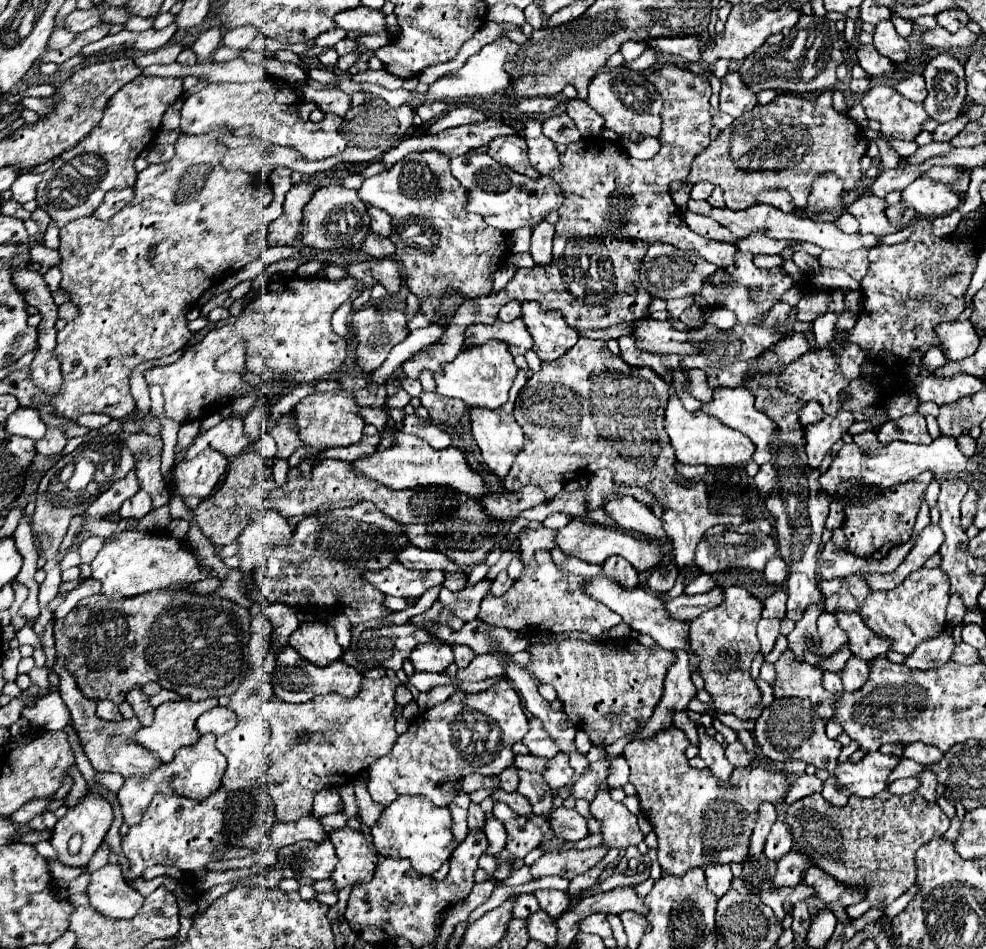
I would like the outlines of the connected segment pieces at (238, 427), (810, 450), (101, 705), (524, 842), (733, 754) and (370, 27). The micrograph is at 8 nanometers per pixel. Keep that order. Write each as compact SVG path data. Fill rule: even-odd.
M227 418L227 420L219 422L217 426L213 426L211 430L199 434L195 438L195 442L191 444L191 448L187 448L185 460L191 460L205 448L213 448L213 450L221 452L225 458L233 458L239 452L247 450L249 446L251 446L251 442L247 440L245 432L243 432L243 420Z
M841 410L837 418L825 416L817 424L805 426L805 454L809 458L807 466L817 468L821 460L825 458L827 450L847 434L847 428L853 424L853 414L847 410Z
M101 700L101 702L97 702L97 716L101 718L101 720L113 720L113 722L117 722L117 720L121 720L121 712L119 712L119 708L115 708L115 704L111 704L109 700Z
M494 804L493 815L502 822L507 830L507 850L513 854L513 858L525 858L527 850L537 848L539 844L543 844L545 840L581 840L589 834L587 830L587 820L573 808L555 808L555 812L547 812L547 816L515 816L515 812L511 812L511 808L507 808L505 804Z
M735 740L731 746L725 748L725 756L727 756L727 760L729 760L735 768L743 768L743 766L749 766L749 764L753 764L755 760L759 760L759 756L753 754L753 752L747 752L745 746L743 746L739 740Z
M365 6L349 8L335 14L335 24L343 30L363 30L367 34L377 34L383 30L383 22L385 22L385 14Z

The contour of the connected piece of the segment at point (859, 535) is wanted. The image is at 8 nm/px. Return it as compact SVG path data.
M923 472L919 478L909 480L905 484L897 484L893 488L883 490L873 502L865 504L847 504L845 506L845 522L843 532L847 536L847 550L861 558L871 558L877 550L881 550L885 544L901 546L911 538L915 518L921 506L921 494L925 492L929 480L933 480L931 472Z

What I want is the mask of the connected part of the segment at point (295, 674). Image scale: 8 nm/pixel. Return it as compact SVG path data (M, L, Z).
M285 646L283 652L277 656L277 666L271 678L273 678L275 696L287 702L307 702L319 694L331 694L331 692L343 698L355 698L361 692L361 684L363 684L363 676L355 668L343 664L341 660L327 666L307 664L307 660L303 660L291 646Z

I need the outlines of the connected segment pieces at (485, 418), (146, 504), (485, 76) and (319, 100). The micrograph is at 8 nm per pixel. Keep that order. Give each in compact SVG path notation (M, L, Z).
M519 372L519 376L515 378L515 384L509 392L509 400L507 404L503 404L501 408L497 410L487 410L487 408L469 408L469 416L471 416L471 430L473 430L473 438L481 450L481 456L483 456L483 462L487 464L487 468L499 476L499 478L505 478L515 456L523 450L523 444L525 444L525 436L523 436L523 430L521 426L515 422L513 418L513 404L515 404L515 398L519 394L519 390L525 386L527 382L527 376L525 372Z
M139 490L133 498L129 498L121 506L117 516L119 516L119 520L139 520L149 512L151 512L151 496L147 492L143 492L143 490Z
M503 34L499 40L495 40L493 44L485 46L479 54L471 56L469 62L455 74L447 74L441 76L439 80L435 80L429 90L425 92L425 102L447 102L449 98L461 98L461 96L503 96L507 92L511 92L511 78L507 76L507 72L503 70L503 64L509 60L509 56L513 56L517 52L517 44L513 44L507 34Z
M303 88L301 98L307 102L313 100L321 112L325 112L325 114L331 112L337 116L345 116L345 112L351 106L351 98L343 92L317 92L313 88Z

